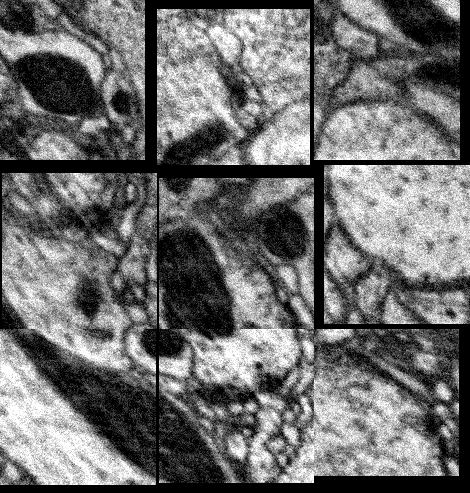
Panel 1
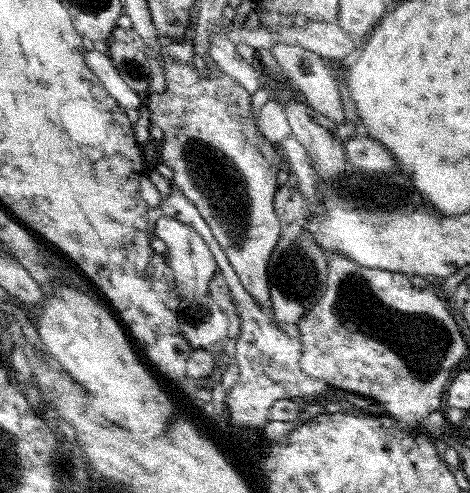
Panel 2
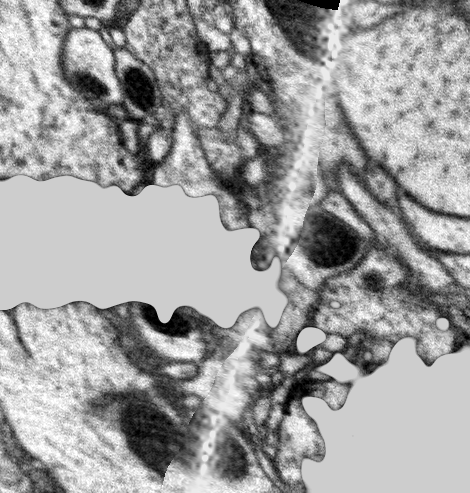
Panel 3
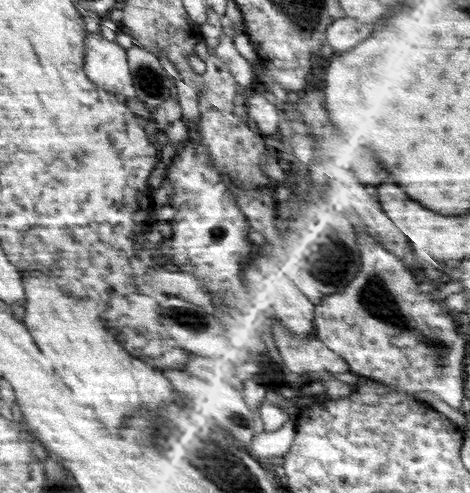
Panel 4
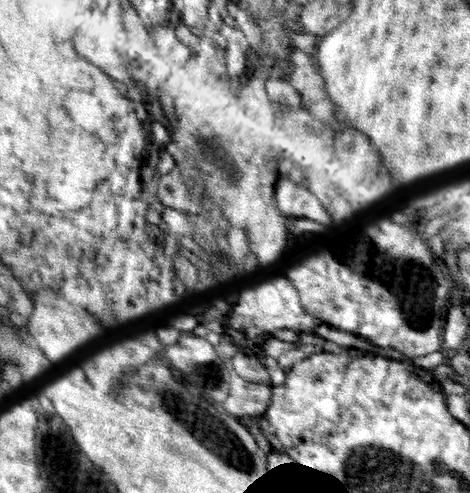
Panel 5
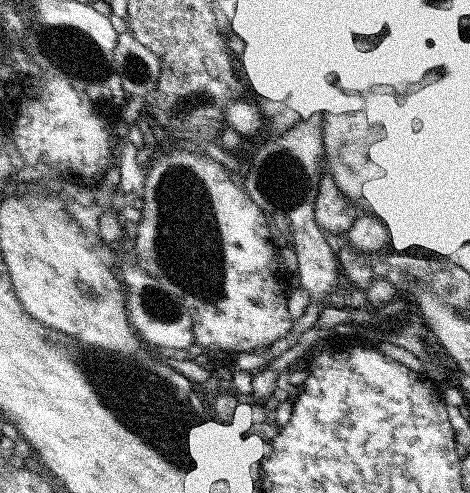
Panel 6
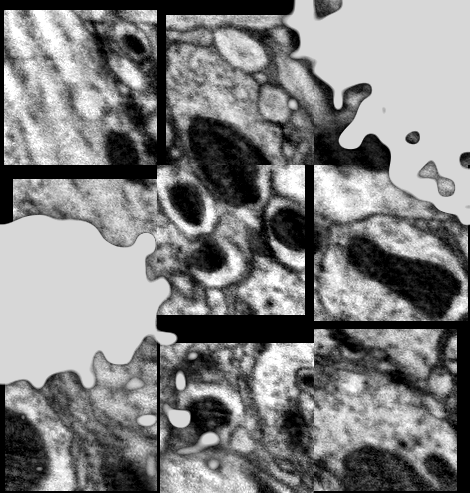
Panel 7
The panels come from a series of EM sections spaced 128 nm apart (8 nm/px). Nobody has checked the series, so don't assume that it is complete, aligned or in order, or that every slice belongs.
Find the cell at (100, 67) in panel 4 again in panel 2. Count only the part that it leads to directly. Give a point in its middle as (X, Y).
(101, 64)

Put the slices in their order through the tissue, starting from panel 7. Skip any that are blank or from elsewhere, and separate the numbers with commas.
7, 2, 5, 4, 3, 6, 1

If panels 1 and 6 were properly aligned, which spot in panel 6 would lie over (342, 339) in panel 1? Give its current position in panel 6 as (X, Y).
(349, 317)

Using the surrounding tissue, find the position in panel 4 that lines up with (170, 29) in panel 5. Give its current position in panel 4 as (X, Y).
(187, 43)

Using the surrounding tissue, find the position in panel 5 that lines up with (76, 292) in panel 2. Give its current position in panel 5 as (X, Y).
(72, 315)

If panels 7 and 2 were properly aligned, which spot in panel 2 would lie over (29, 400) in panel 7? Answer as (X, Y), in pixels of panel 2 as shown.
(21, 411)

